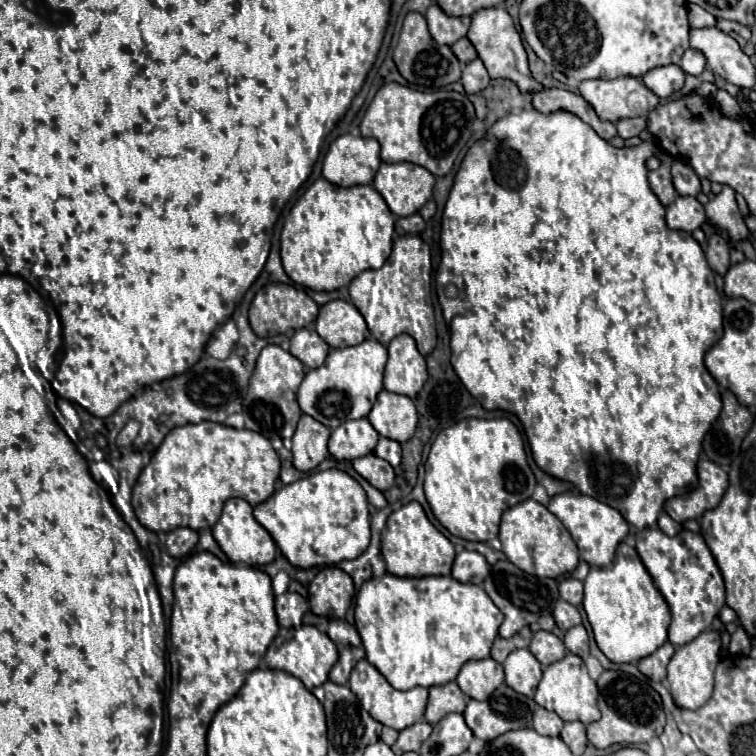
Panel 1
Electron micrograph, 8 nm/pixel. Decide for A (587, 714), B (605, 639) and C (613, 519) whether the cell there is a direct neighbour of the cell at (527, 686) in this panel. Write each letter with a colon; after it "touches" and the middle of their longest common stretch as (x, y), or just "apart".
A: touches (538, 683)
B: apart
C: apart

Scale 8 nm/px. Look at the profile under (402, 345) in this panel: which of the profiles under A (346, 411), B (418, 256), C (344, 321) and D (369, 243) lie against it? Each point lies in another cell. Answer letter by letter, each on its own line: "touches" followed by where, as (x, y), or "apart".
A: touches (384, 366)
B: touches (412, 338)
C: apart
D: apart

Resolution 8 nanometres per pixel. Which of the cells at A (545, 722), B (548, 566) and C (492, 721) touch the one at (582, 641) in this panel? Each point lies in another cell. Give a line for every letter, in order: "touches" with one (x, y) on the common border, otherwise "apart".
A: apart
B: apart
C: apart

